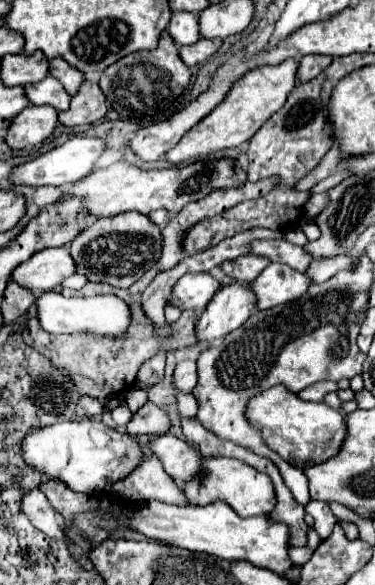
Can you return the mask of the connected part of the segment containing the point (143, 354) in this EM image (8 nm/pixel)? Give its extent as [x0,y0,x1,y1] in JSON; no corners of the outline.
[22,270,162,402]

